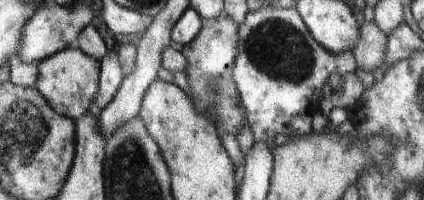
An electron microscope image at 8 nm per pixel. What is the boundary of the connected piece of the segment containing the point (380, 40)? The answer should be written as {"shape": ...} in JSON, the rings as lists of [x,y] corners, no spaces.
{"shape":[[[374,20],[361,26],[361,40],[353,48],[356,65],[365,72],[372,72],[377,67],[383,67],[384,56],[387,50],[387,37],[385,32],[377,28]]]}

